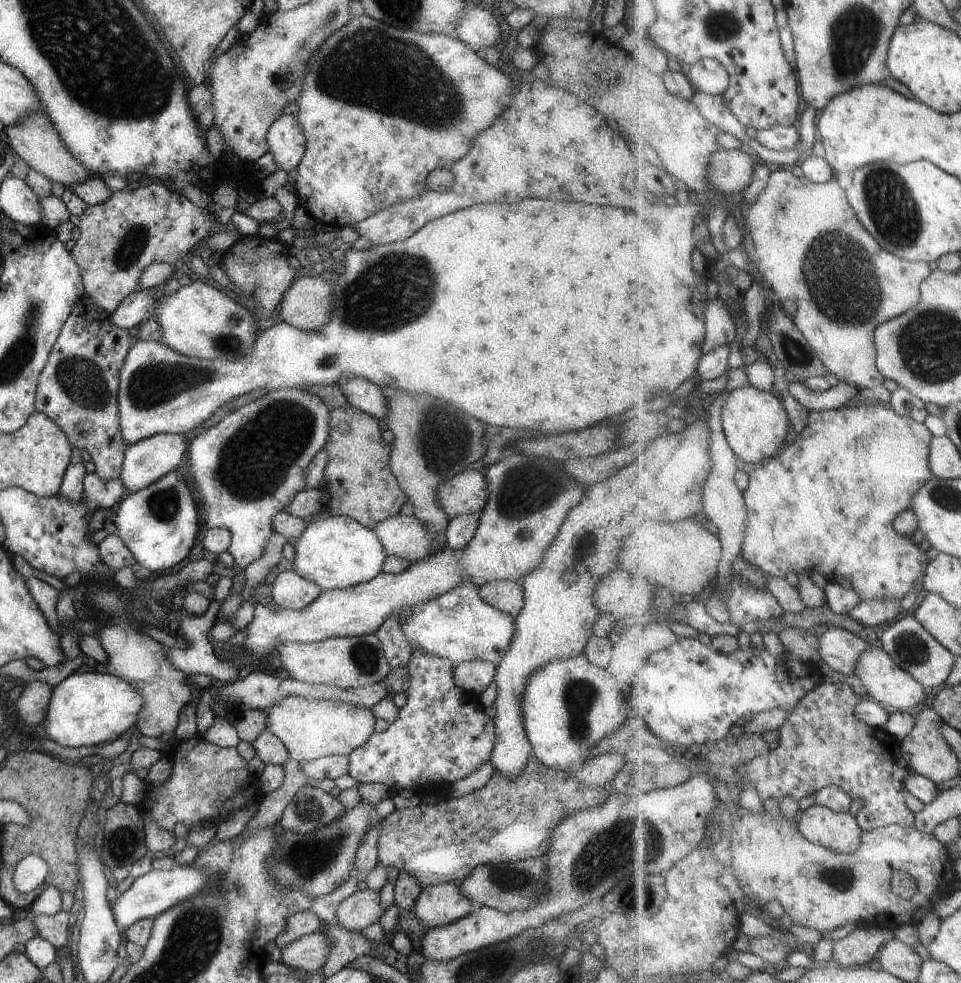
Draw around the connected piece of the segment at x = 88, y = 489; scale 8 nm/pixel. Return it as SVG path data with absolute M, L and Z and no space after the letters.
M94 472L85 473L81 484L83 496L81 502L89 512L99 508L113 509L125 492L119 478L105 481Z

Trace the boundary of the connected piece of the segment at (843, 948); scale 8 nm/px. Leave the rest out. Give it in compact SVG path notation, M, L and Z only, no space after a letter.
M867 925L838 938L834 946L834 960L841 967L869 965L882 946L894 939L891 929Z

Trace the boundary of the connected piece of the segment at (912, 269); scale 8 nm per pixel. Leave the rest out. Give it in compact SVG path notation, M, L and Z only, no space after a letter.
M774 168L765 190L749 201L746 207L742 200L734 206L733 211L743 220L745 229L752 235L753 256L765 284L775 292L780 302L795 302L795 324L804 332L831 374L839 381L859 389L873 390L884 384L886 378L876 365L877 327L895 316L900 317L919 304L921 288L933 271L930 263L912 263L883 250L859 222L845 190L837 180L817 184L806 176L795 176L788 168Z

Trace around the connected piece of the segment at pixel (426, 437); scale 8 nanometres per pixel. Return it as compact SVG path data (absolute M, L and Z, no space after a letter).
M391 387L378 388L382 390L388 408L383 421L394 436L388 458L391 474L405 493L406 500L413 505L415 518L432 537L439 538L439 534L443 534L446 529L449 518L436 501L437 485L481 458L481 454L485 452L485 446L481 446L485 424L477 422L448 402L441 402L437 398L429 402L427 393L408 393Z

